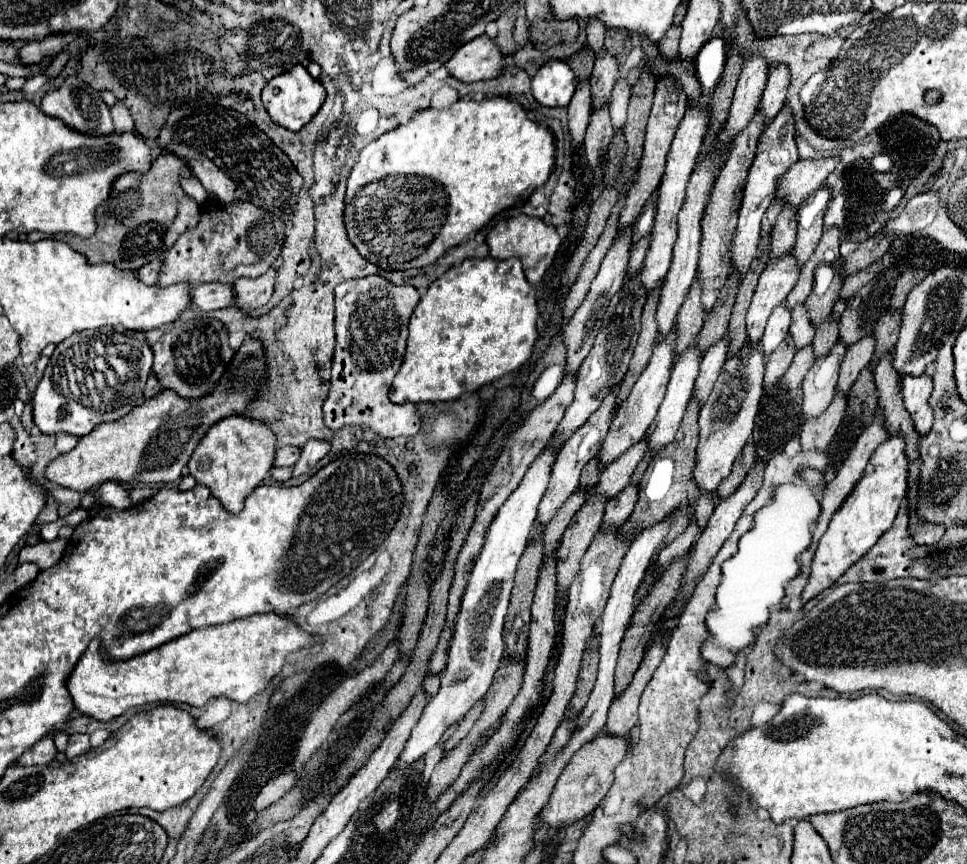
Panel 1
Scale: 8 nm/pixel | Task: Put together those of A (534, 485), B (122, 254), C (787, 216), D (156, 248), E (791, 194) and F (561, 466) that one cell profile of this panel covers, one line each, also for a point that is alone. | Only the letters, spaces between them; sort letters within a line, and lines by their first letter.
A
B D
C
E
F

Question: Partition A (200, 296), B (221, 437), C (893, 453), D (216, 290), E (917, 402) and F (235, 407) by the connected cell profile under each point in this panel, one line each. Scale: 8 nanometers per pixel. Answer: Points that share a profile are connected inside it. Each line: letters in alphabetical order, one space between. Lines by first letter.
A D
B
C
E
F

